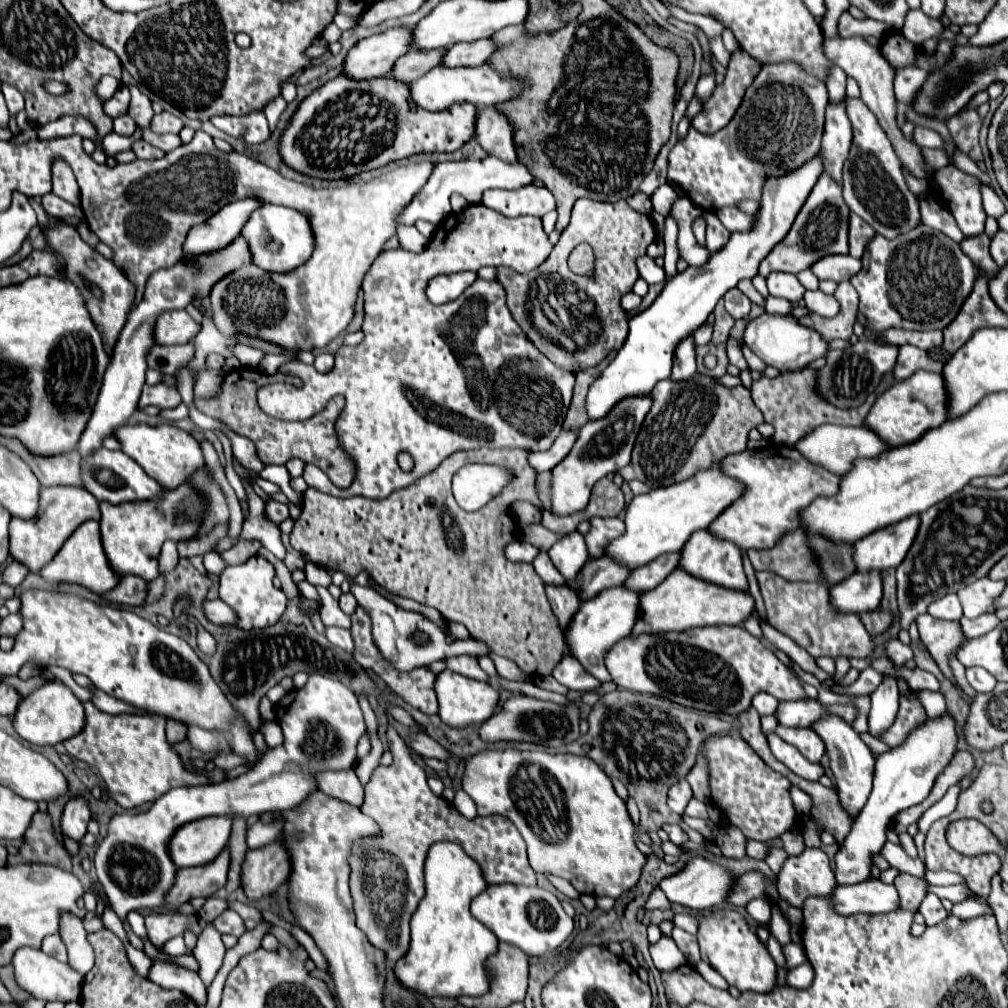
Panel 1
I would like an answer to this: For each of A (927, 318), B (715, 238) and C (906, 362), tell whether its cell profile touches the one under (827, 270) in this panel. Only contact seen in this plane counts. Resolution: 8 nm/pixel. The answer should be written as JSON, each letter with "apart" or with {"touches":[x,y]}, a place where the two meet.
{"A":{"touches":[858,271]},"B":"apart","C":"apart"}

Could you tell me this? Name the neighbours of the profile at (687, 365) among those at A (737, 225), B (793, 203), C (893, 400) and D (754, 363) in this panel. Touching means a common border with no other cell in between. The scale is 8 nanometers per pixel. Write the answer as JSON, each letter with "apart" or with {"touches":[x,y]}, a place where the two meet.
{"A":"apart","B":{"touches":[675,352]},"C":"apart","D":"apart"}

